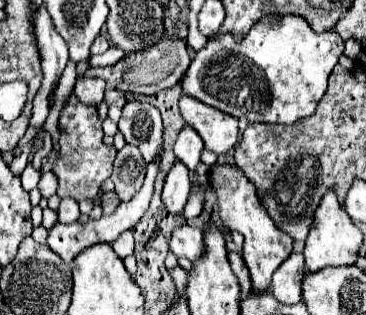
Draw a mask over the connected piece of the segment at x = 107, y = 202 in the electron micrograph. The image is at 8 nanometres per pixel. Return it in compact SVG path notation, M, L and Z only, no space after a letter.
M111 191L111 193L103 193L101 195L101 207L103 207L103 215L111 215L115 209L117 209L117 205L119 205L121 201L117 199L117 193L115 191Z

